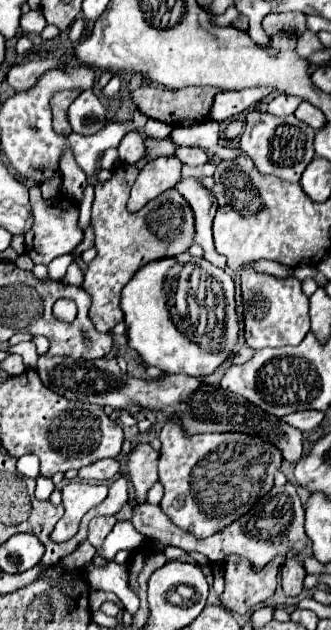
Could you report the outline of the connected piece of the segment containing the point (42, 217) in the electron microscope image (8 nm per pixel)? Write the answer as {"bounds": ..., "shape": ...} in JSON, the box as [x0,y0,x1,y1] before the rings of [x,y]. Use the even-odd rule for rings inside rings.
{"bounds":[26,186,82,264],"shape":[[[38,186],[30,188],[30,206],[34,214],[34,226],[26,236],[26,254],[34,264],[50,264],[56,256],[70,254],[82,242],[82,230],[78,228],[78,208],[52,208],[52,200],[40,196]]]}

